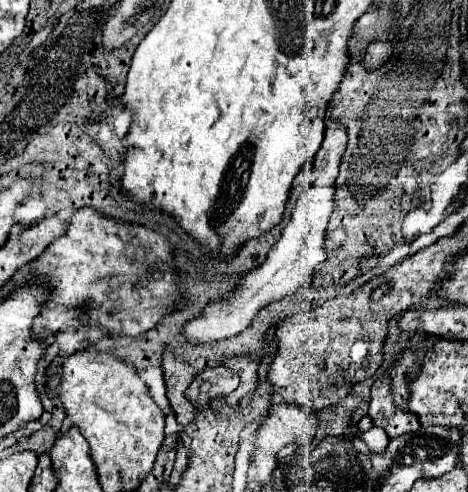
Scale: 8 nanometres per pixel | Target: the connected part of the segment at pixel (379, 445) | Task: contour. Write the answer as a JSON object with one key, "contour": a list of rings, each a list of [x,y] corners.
{"contour":[[[369,430],[369,432],[359,432],[361,440],[367,442],[369,450],[371,452],[381,452],[385,450],[387,442],[389,442],[389,436],[385,434],[385,430]]]}

